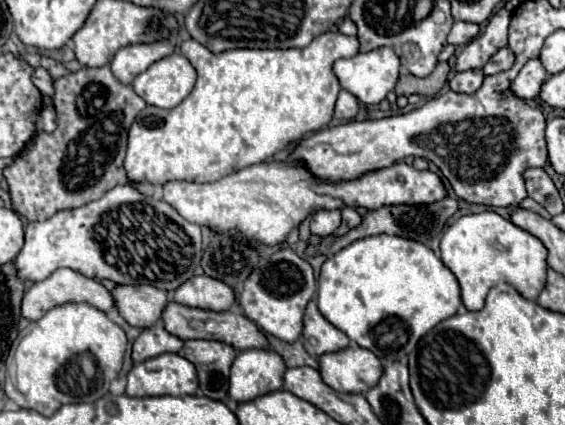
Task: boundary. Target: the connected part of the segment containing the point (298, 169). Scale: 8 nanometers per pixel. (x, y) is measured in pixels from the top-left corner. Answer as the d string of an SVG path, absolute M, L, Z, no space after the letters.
M272 160L248 166L210 184L166 182L162 192L164 200L186 220L206 226L212 232L238 230L246 238L254 238L266 246L286 242L290 230L298 228L300 222L316 210L346 206L376 210L398 204L432 204L446 196L446 190L434 172L420 172L404 162L396 162L388 168L366 172L356 180L342 180L336 184L318 180L302 160Z

